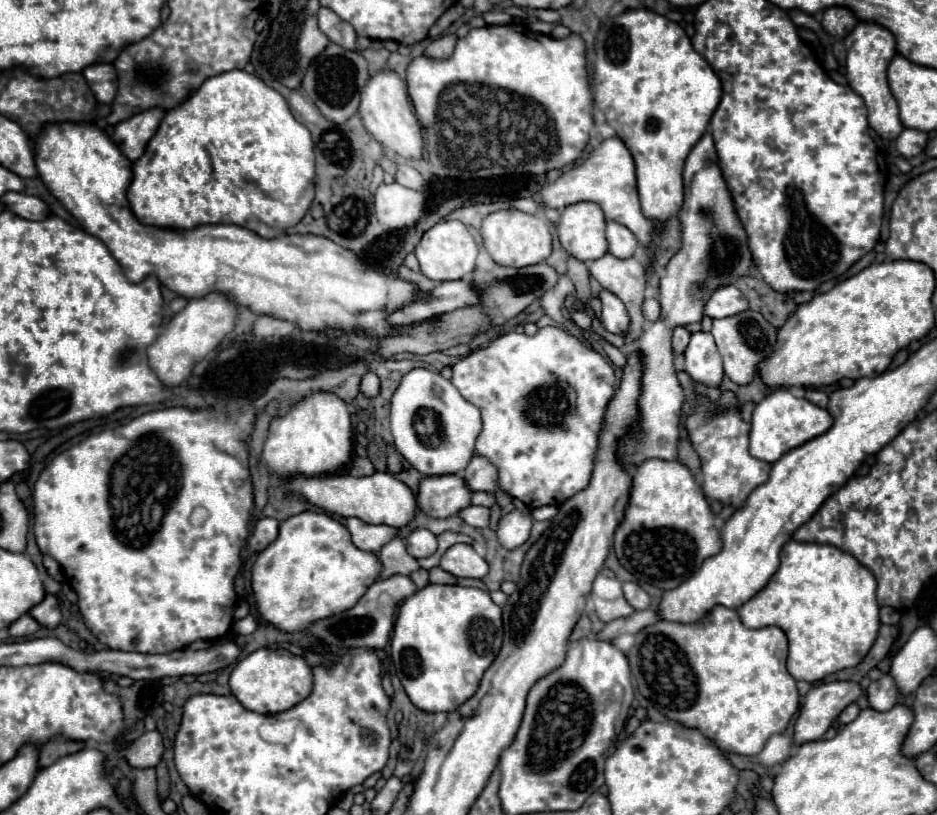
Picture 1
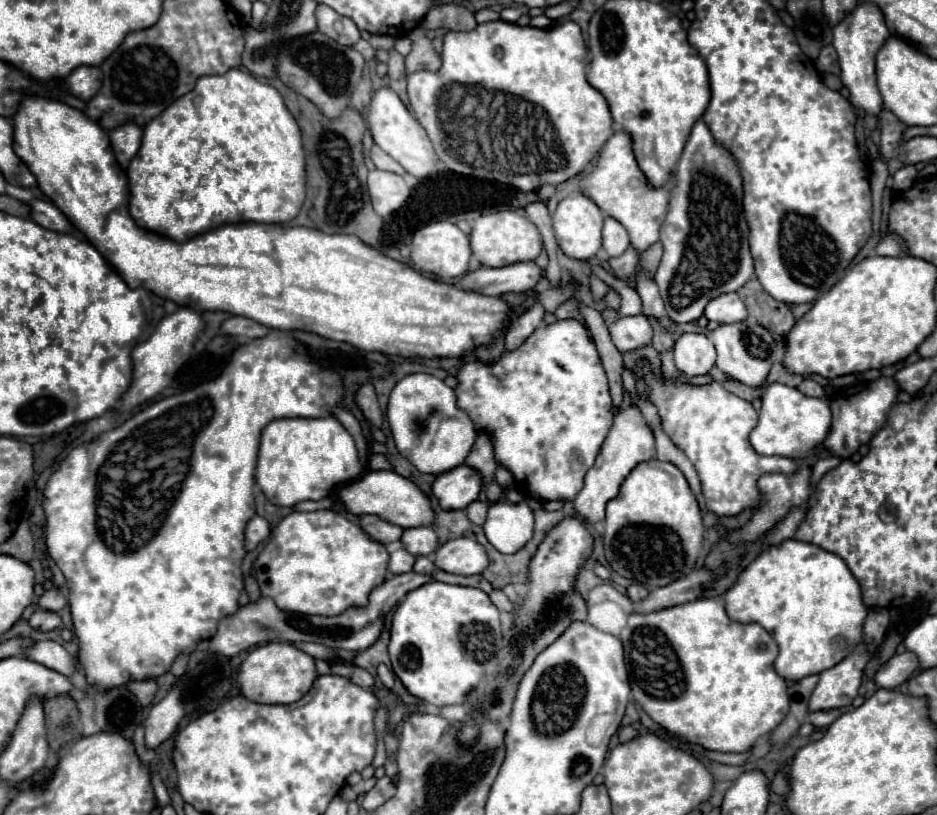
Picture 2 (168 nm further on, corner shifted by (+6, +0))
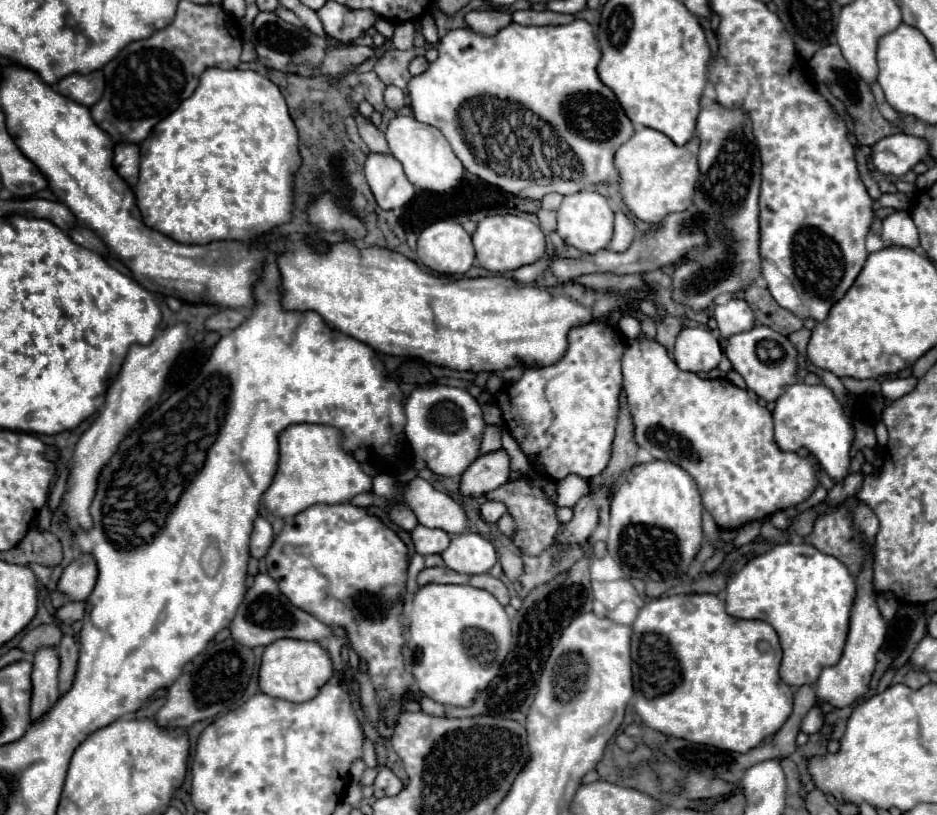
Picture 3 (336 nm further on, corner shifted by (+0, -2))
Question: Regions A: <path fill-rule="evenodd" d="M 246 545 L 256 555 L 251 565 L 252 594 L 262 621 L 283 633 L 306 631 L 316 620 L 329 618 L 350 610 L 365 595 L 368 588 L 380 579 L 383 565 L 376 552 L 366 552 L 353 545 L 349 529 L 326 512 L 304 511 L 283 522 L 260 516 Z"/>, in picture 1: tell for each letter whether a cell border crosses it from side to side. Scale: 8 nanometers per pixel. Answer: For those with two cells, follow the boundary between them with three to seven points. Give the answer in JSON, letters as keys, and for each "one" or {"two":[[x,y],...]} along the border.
{"A":{"two":[[280,522],[275,539],[255,554]]}}

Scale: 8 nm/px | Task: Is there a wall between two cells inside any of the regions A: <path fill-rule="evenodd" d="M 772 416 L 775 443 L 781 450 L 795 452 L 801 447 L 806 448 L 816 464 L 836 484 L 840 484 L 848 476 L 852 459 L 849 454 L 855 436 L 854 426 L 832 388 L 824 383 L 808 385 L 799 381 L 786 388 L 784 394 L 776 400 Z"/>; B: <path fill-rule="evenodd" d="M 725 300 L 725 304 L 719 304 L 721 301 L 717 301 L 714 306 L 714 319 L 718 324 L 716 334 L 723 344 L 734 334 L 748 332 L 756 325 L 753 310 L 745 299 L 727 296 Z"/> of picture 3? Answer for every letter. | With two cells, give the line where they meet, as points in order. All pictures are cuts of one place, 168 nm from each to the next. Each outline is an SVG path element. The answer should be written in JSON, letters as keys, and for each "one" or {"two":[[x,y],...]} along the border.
{"A":"one","B":"one"}

